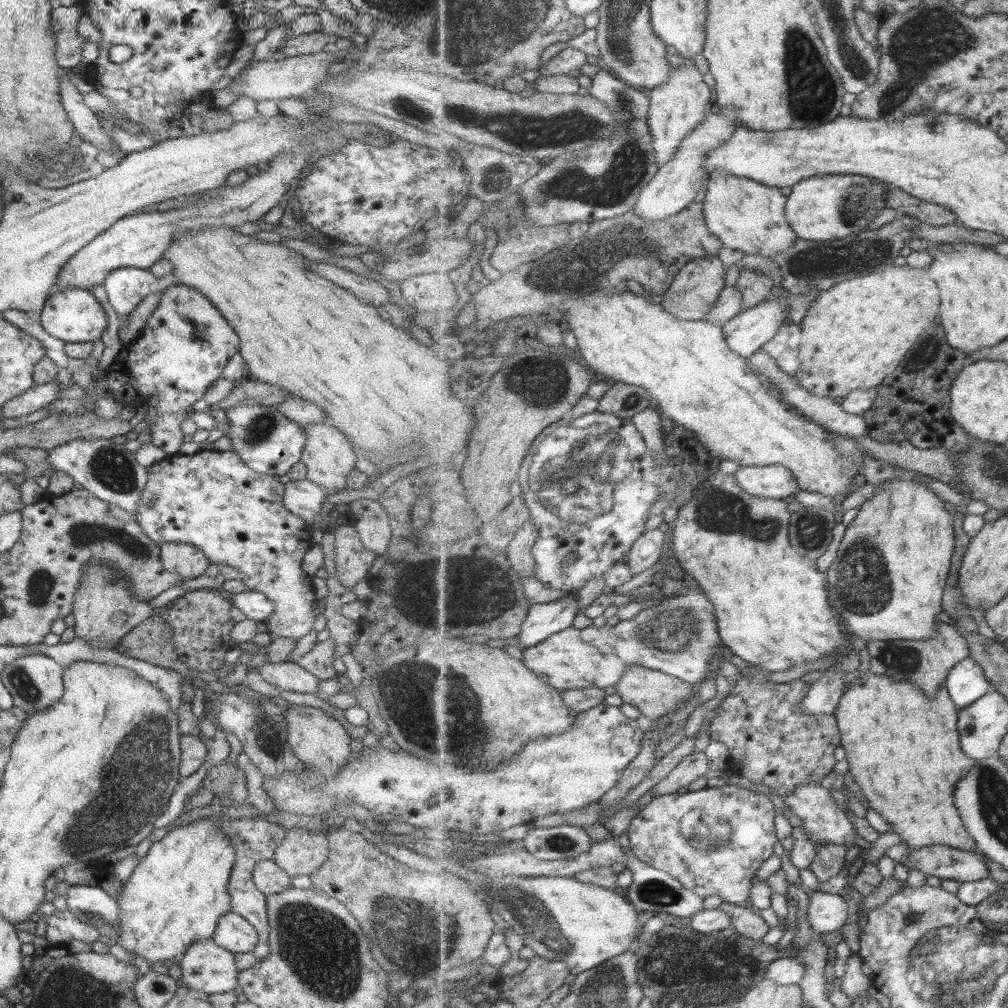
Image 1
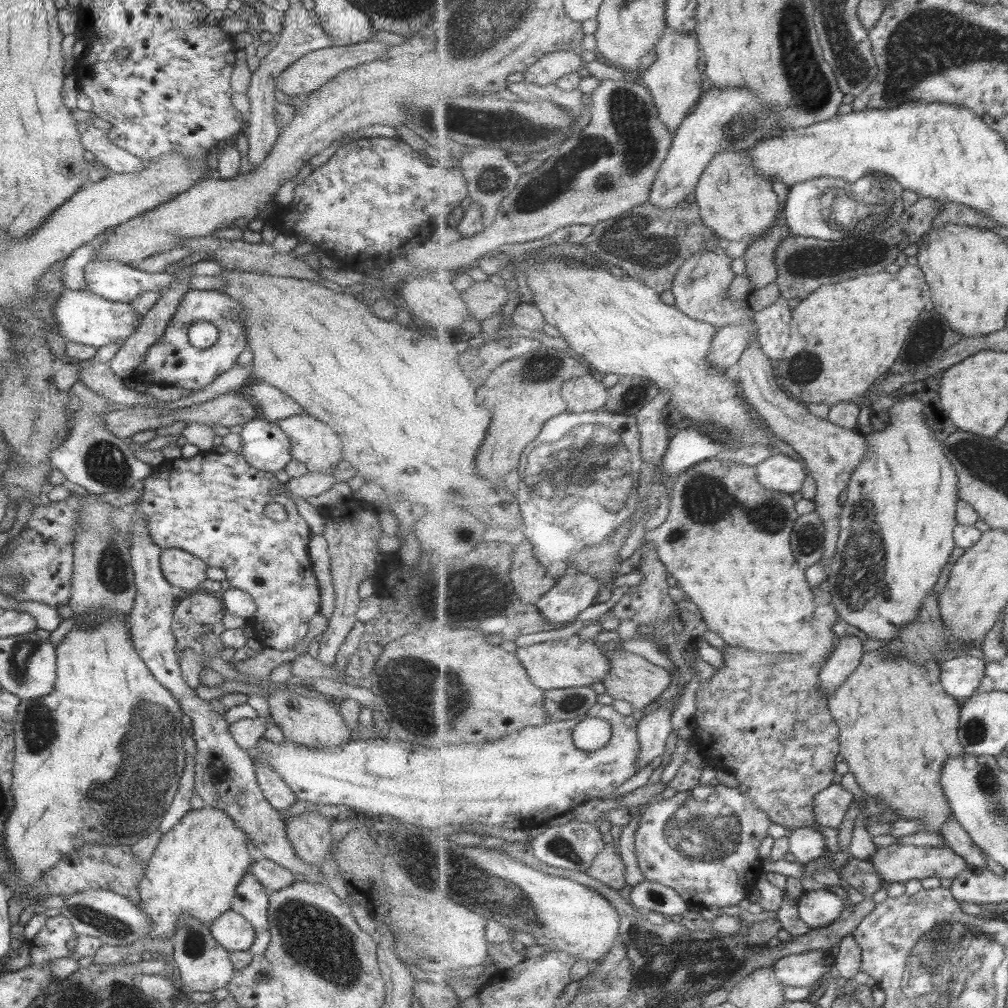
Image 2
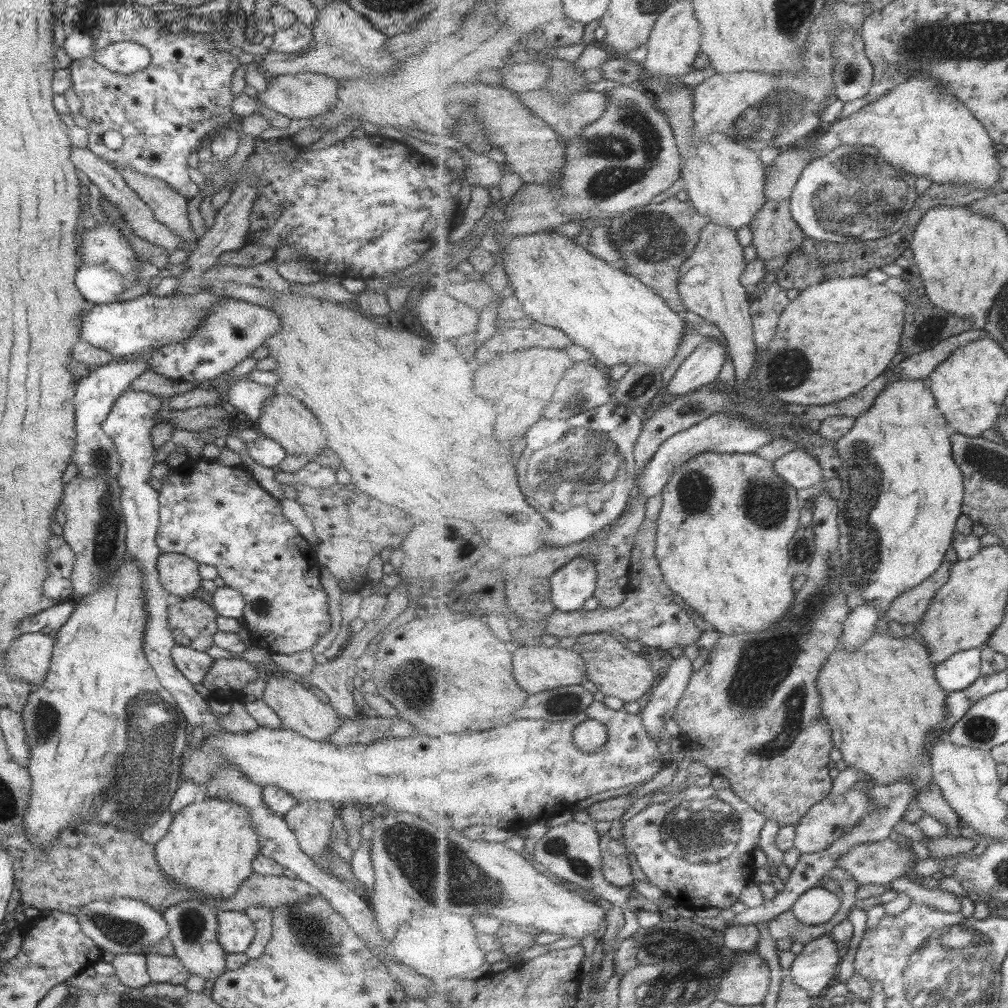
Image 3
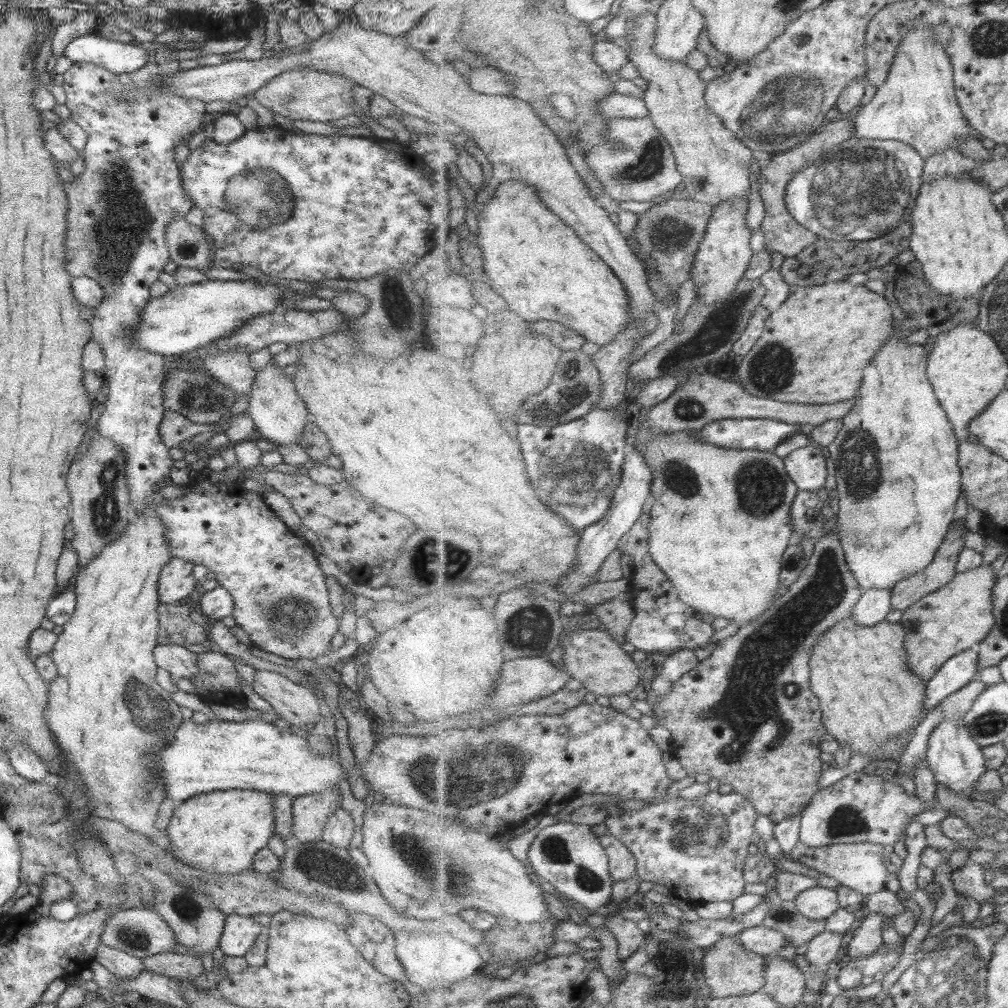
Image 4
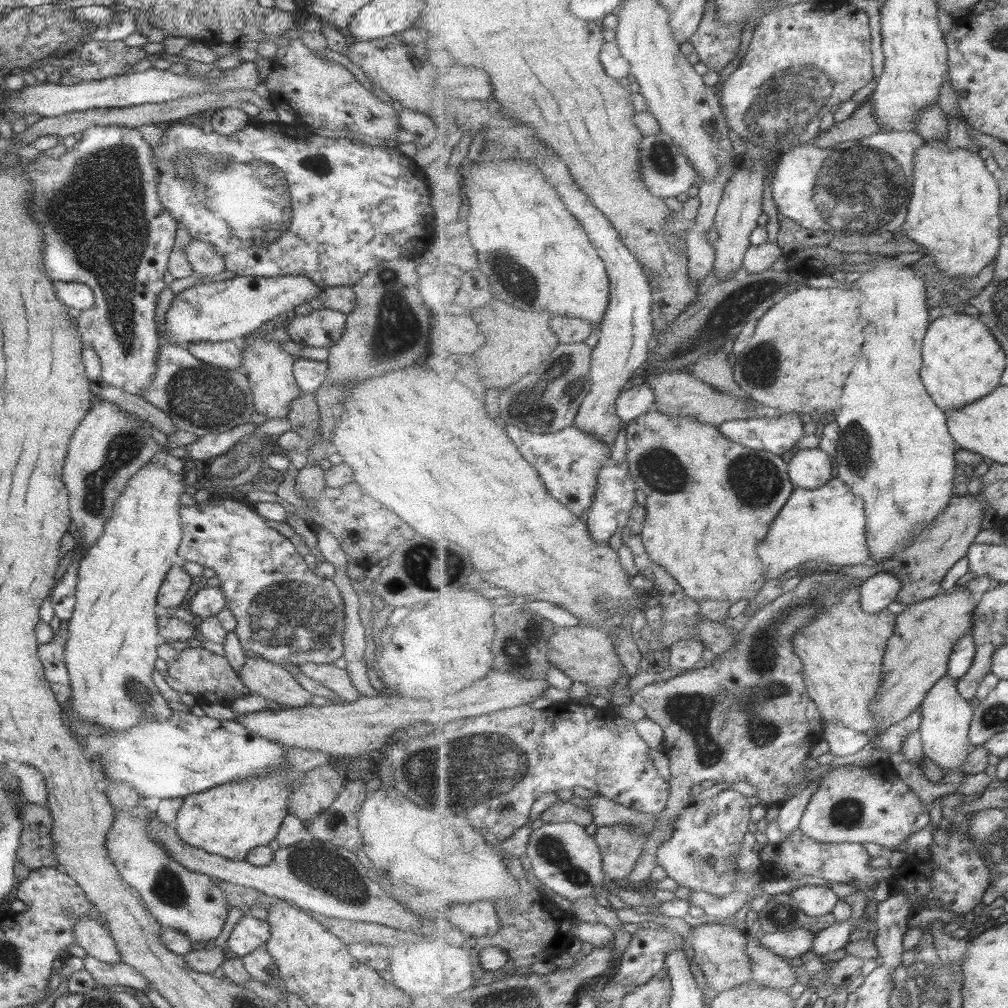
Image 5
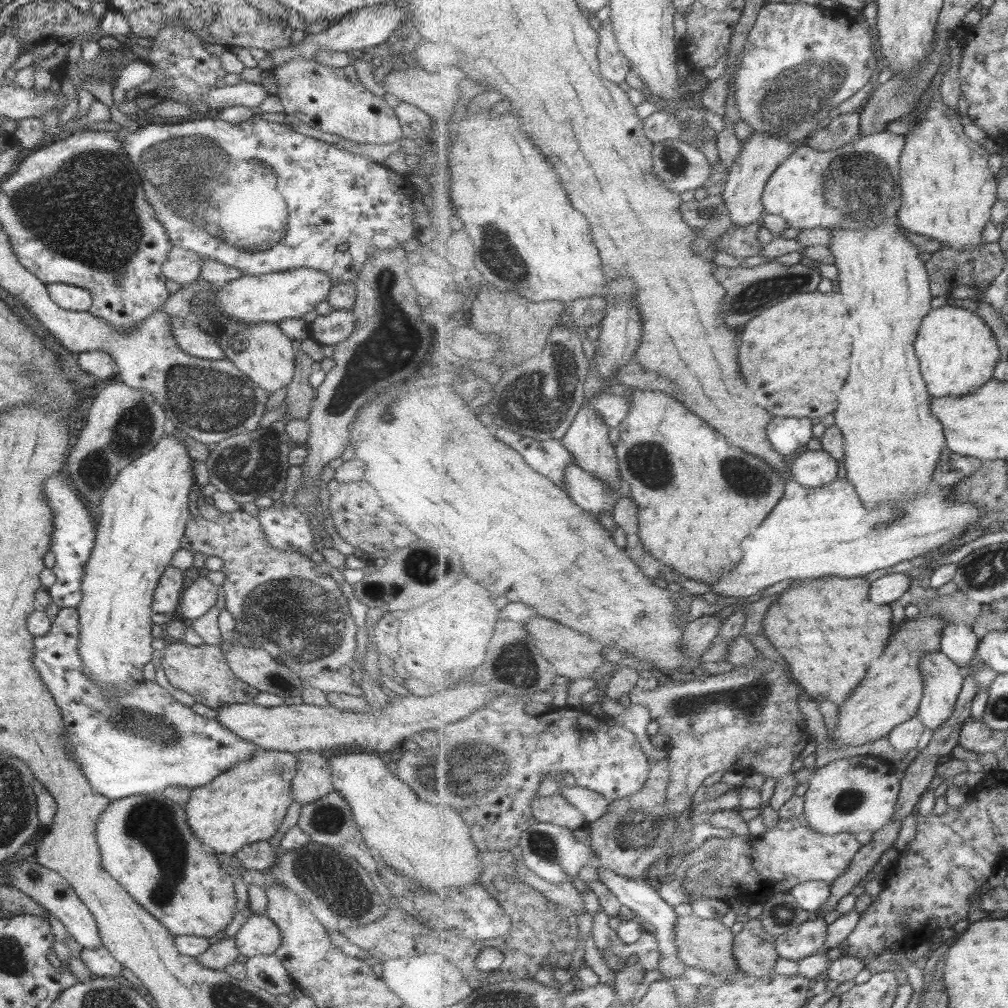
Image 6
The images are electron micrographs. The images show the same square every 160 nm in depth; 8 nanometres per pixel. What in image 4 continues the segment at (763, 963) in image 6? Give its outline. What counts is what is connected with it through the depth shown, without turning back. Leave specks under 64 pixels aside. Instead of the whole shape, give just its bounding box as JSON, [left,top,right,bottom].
[763,954,807,1006]

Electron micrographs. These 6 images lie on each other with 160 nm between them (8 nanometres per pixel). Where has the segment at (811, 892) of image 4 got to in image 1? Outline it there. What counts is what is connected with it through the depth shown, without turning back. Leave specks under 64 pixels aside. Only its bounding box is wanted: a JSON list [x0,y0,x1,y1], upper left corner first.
[807,891,849,933]

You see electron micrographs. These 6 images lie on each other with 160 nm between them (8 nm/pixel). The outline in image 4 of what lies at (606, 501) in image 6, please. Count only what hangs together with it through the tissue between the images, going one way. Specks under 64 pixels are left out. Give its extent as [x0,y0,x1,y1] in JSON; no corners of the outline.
[556,448,653,600]

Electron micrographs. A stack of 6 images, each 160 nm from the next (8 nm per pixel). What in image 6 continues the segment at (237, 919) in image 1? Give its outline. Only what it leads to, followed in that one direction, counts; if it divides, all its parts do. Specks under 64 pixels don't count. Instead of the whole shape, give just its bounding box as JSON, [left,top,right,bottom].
[234,914,281,957]

